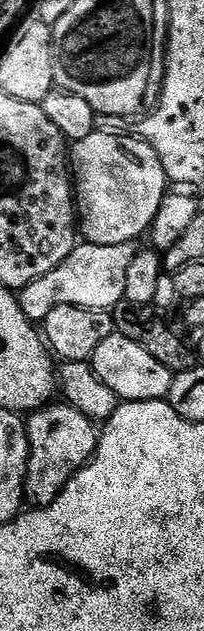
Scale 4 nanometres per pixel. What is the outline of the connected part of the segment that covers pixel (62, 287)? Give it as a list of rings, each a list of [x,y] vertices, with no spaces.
[[[129,242],[115,246],[75,245],[74,251],[56,268],[52,268],[52,272],[40,276],[32,284],[22,287],[18,294],[18,303],[22,306],[24,316],[28,316],[31,322],[40,324],[48,316],[48,312],[52,312],[52,308],[57,306],[79,306],[93,310],[113,311],[114,307],[126,297],[124,280],[128,280],[128,264],[132,264],[135,253],[135,247]]]

